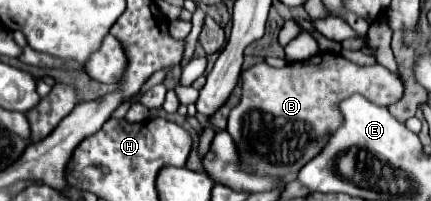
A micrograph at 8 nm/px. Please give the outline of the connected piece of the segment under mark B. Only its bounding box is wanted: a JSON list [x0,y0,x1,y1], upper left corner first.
[227,51,403,181]

